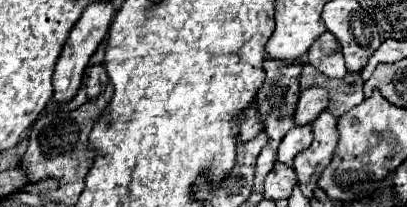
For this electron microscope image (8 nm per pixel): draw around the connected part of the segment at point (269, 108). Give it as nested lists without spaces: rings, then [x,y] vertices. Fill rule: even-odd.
[[[266,59],[264,69],[266,69],[266,81],[260,87],[258,95],[256,95],[256,105],[258,105],[258,113],[260,113],[260,121],[264,123],[264,129],[268,133],[268,145],[262,149],[262,153],[258,155],[258,163],[256,163],[256,175],[254,175],[254,185],[264,185],[264,177],[270,173],[270,169],[276,163],[276,149],[280,139],[294,127],[292,121],[292,113],[294,113],[294,103],[298,101],[298,75],[300,75],[300,61],[294,63],[274,63],[272,59]]]

